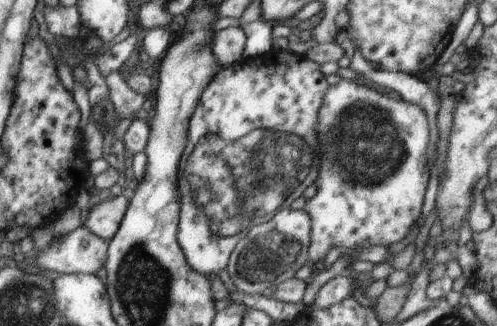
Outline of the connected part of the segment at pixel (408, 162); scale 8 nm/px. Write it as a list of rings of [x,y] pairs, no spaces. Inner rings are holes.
[[[342,78],[326,92],[321,110],[318,122],[318,136],[322,143],[321,171],[315,184],[318,193],[304,208],[313,221],[309,264],[314,267],[322,264],[331,246],[339,246],[347,251],[374,244],[391,246],[401,242],[421,216],[423,196],[429,186],[429,170],[425,164],[429,126],[427,111],[419,105],[387,98],[367,86],[359,86]]]

